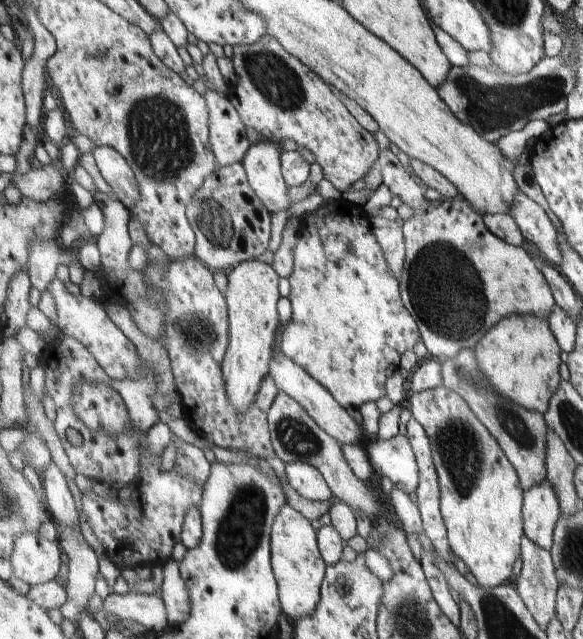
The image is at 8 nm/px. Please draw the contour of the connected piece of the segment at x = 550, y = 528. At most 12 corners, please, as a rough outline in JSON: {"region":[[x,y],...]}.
{"region":[[548,479],[525,491],[526,535],[550,550],[562,512]]}

